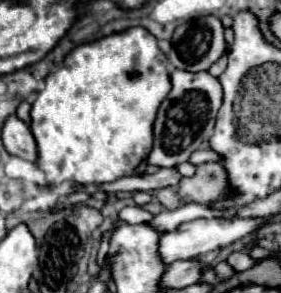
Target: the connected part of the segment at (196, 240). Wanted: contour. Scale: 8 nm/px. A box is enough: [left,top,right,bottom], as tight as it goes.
[159,219,265,265]

